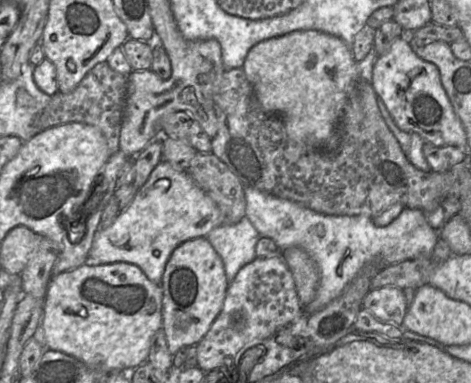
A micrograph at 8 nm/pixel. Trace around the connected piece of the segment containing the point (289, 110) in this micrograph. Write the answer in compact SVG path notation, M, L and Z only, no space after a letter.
M317 30L293 31L257 43L242 69L260 106L281 118L292 140L307 145L323 145L335 132L347 96L360 78L347 44Z

